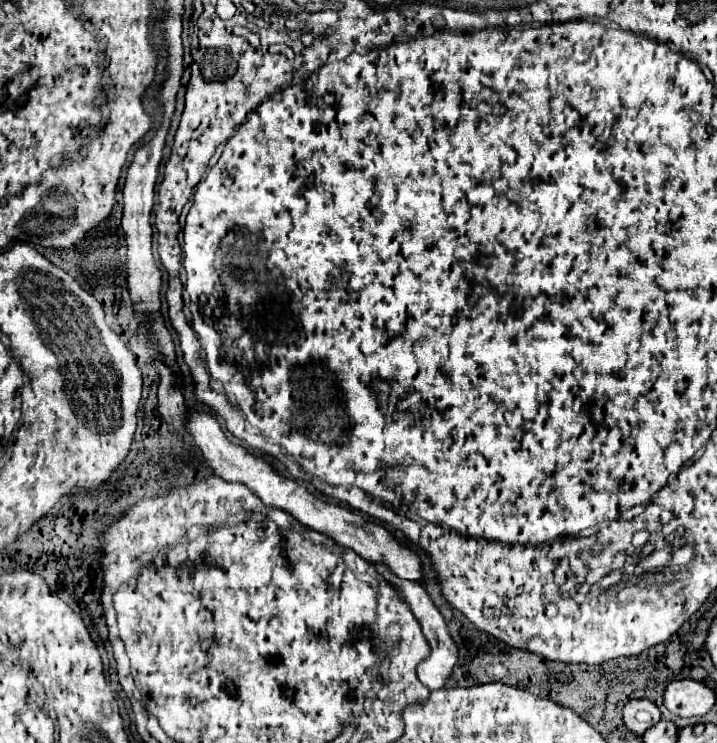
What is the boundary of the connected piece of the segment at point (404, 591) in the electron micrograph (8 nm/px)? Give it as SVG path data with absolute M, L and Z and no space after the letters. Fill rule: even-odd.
M374 565L374 569L376 569L384 579L392 581L392 583L398 587L402 599L410 603L410 609L412 609L412 613L416 615L418 623L422 625L422 631L424 631L424 635L426 635L426 639L428 639L428 643L430 643L430 647L432 647L430 659L428 659L426 663L422 663L422 667L418 667L418 679L420 679L430 691L442 689L442 687L448 683L448 679L450 679L450 675L452 675L452 669L454 669L454 665L456 665L456 661L458 661L458 645L452 641L442 613L436 609L436 605L432 603L432 599L428 597L426 589L424 589L420 583L398 579L398 577L390 575L390 571L386 571L386 567L382 567L382 565Z

